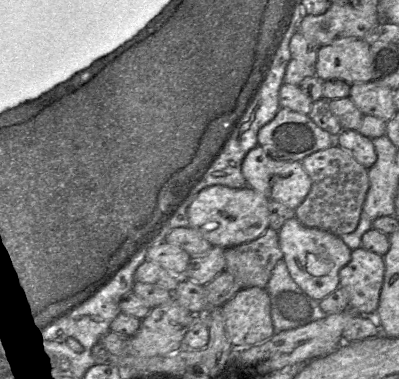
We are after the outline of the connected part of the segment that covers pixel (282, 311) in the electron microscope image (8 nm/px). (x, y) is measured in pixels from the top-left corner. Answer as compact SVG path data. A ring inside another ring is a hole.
M280 260L274 267L266 290L270 298L270 313L275 333L307 325L326 315L319 307L319 301L309 297L294 282L283 260Z

